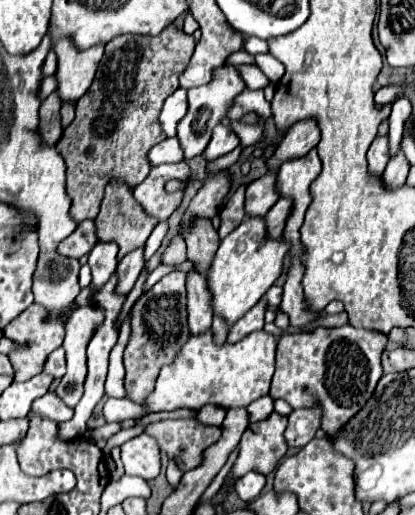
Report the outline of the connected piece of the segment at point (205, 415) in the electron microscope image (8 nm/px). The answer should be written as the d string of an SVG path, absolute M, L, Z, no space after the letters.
M205 406L203 410L197 412L197 422L199 424L205 424L205 426L221 426L223 424L223 418L225 418L225 412L227 410L221 410L217 406Z

